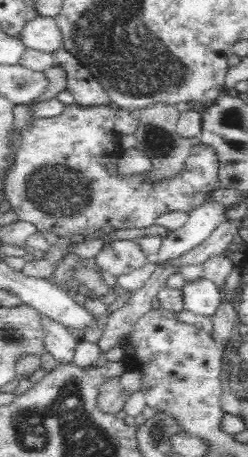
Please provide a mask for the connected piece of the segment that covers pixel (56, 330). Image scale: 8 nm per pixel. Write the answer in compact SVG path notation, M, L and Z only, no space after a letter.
M42 313L37 315L39 315L40 328L44 335L44 348L47 353L53 355L57 363L73 362L77 341L69 334L67 327Z

